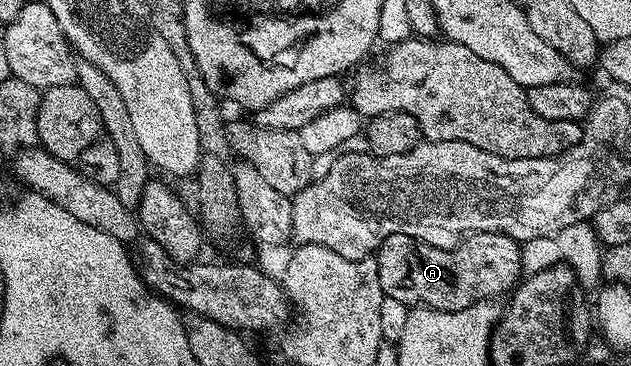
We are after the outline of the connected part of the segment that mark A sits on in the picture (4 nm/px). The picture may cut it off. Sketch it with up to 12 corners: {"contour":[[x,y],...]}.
{"contour":[[397,232],[380,286],[407,306],[464,310],[509,293],[522,247],[491,236],[451,250]]}

